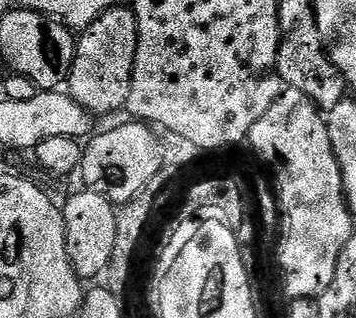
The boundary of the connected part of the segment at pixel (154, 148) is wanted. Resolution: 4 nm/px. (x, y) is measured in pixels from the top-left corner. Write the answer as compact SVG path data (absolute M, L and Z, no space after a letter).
M131 123L135 125L119 125L116 129L107 129L104 133L96 132L86 142L83 150L81 178L88 190L105 195L112 205L122 207L133 195L137 195L157 175L157 171L165 168L163 161L163 145L159 137L147 123Z

